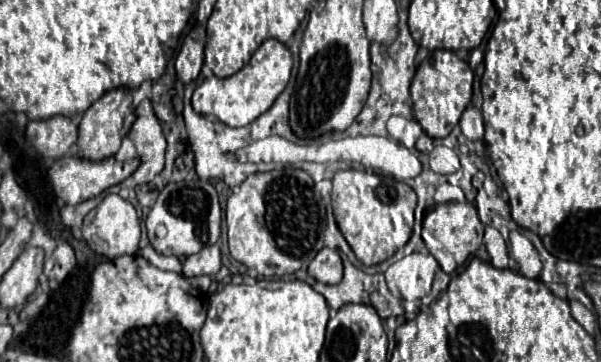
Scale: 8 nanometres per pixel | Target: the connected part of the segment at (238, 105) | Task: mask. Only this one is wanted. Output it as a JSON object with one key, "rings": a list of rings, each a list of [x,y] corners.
{"rings":[[[265,40],[259,50],[253,54],[251,62],[243,66],[237,74],[229,78],[205,78],[193,92],[191,106],[197,114],[215,114],[223,124],[237,128],[247,126],[253,120],[257,120],[261,114],[265,114],[271,104],[277,100],[277,96],[285,90],[289,78],[291,78],[291,52],[285,44],[277,40]]]}

